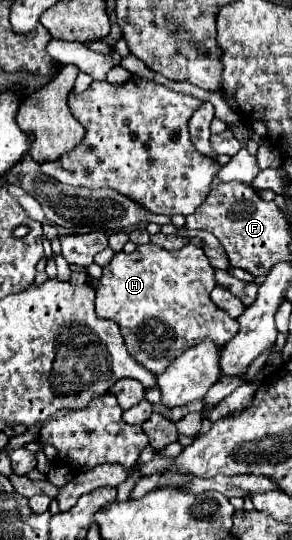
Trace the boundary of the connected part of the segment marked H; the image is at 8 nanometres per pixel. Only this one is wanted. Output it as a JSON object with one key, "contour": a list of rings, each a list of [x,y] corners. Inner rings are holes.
{"contour":[[[145,244],[145,246],[137,246],[137,250],[131,254],[125,252],[115,254],[113,260],[103,268],[103,276],[97,284],[95,312],[99,318],[109,318],[119,324],[129,354],[143,368],[147,368],[153,374],[161,374],[167,368],[167,366],[159,366],[161,360],[173,362],[183,350],[203,340],[211,340],[217,348],[223,348],[223,344],[227,344],[227,340],[231,340],[231,336],[239,332],[239,322],[221,308],[217,308],[209,298],[215,286],[217,286],[215,268],[209,264],[209,260],[205,258],[199,246],[187,244],[177,252],[169,252],[161,246]]]}

